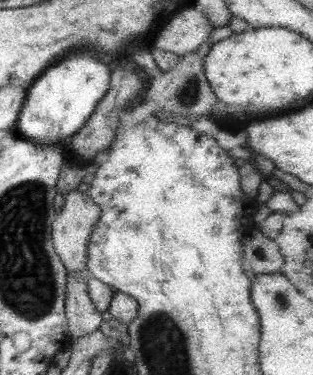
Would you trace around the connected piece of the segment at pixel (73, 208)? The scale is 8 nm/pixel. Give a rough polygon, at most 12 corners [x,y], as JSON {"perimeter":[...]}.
{"perimeter":[[76,189],[50,227],[66,272],[86,272],[87,240],[100,207]]}

